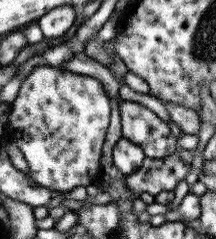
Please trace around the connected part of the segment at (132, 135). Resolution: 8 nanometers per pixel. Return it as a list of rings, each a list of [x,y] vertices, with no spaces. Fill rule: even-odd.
[[[118,102],[121,136],[143,150],[151,159],[166,158],[177,148],[176,140],[168,125],[157,118],[148,108],[136,102]]]

